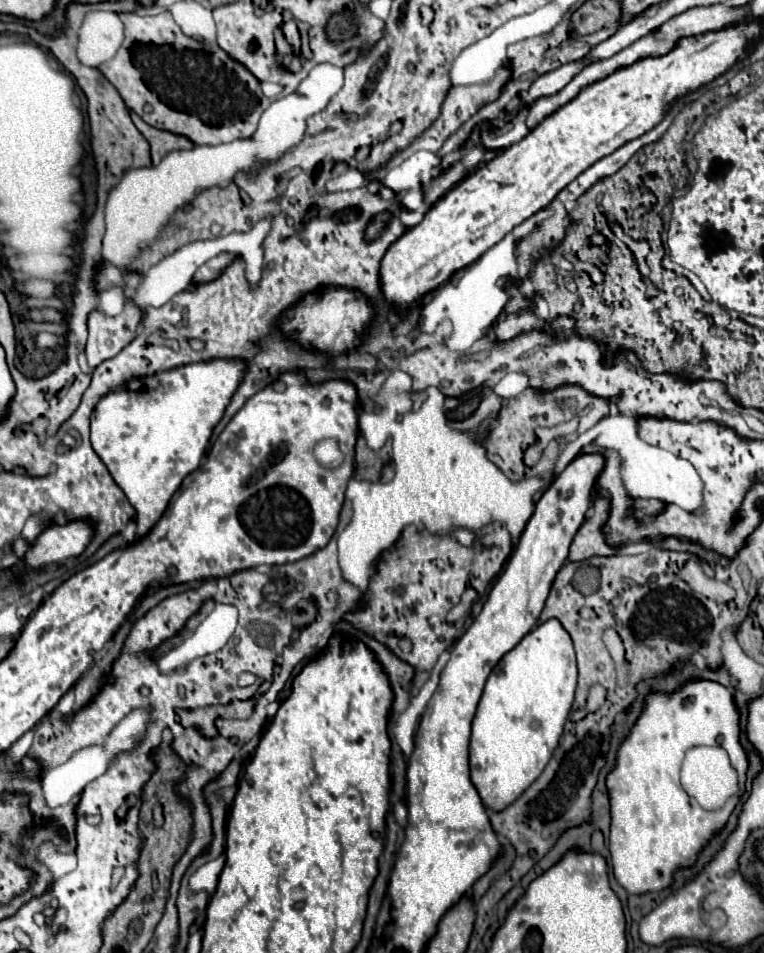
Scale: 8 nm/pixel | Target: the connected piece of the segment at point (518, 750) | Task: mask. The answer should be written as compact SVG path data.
M557 618L535 626L487 678L471 728L471 782L487 808L507 808L541 776L557 748L577 686L575 650Z

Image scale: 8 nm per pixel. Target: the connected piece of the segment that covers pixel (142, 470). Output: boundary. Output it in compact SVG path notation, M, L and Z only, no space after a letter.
M213 360L213 362L197 362L183 364L171 370L155 372L153 376L133 378L125 382L121 390L107 392L95 406L91 416L91 444L93 450L101 456L105 466L109 468L117 486L125 492L133 508L137 510L137 536L135 542L145 538L153 524L163 516L169 498L179 488L181 480L199 468L205 448L209 444L211 432L215 424L221 420L235 388L239 386L245 374L245 364L239 360Z

